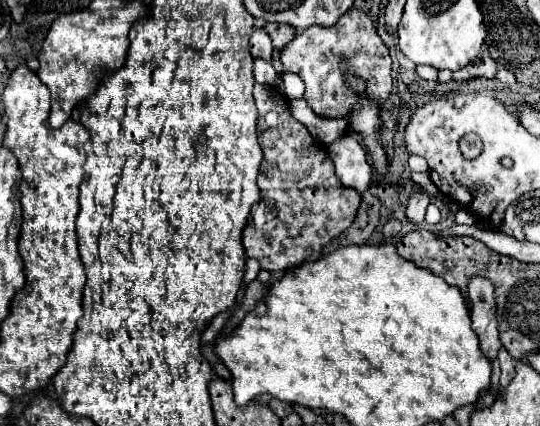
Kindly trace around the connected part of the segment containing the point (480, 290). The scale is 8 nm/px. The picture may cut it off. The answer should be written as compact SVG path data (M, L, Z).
M472 278L470 286L470 300L472 300L472 330L480 338L482 354L494 362L500 346L498 330L496 330L496 302L494 302L494 286L484 278Z

